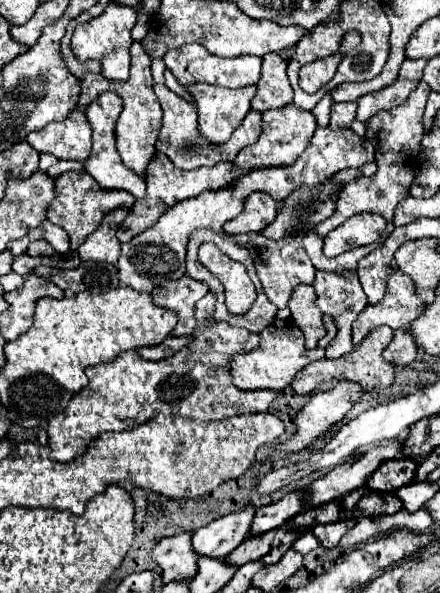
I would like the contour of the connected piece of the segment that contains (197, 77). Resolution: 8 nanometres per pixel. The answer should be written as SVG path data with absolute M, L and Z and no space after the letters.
M186 43L178 49L168 51L168 55L164 55L164 63L182 85L208 83L208 85L218 85L218 87L226 87L226 89L240 89L240 87L256 85L260 79L260 67L262 67L260 57L240 55L240 57L232 57L232 59L222 59L222 57L208 53L198 43Z

